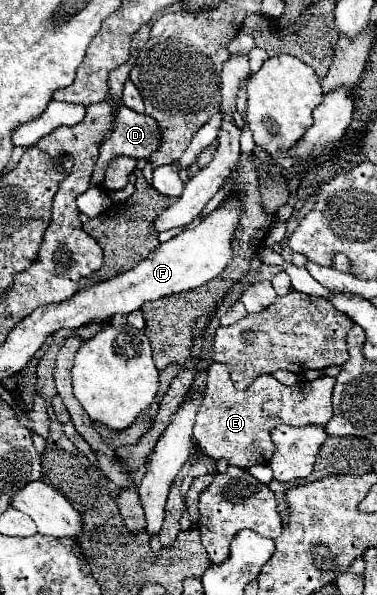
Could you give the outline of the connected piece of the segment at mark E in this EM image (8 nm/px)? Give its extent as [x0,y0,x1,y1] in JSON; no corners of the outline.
[193,363,335,469]

